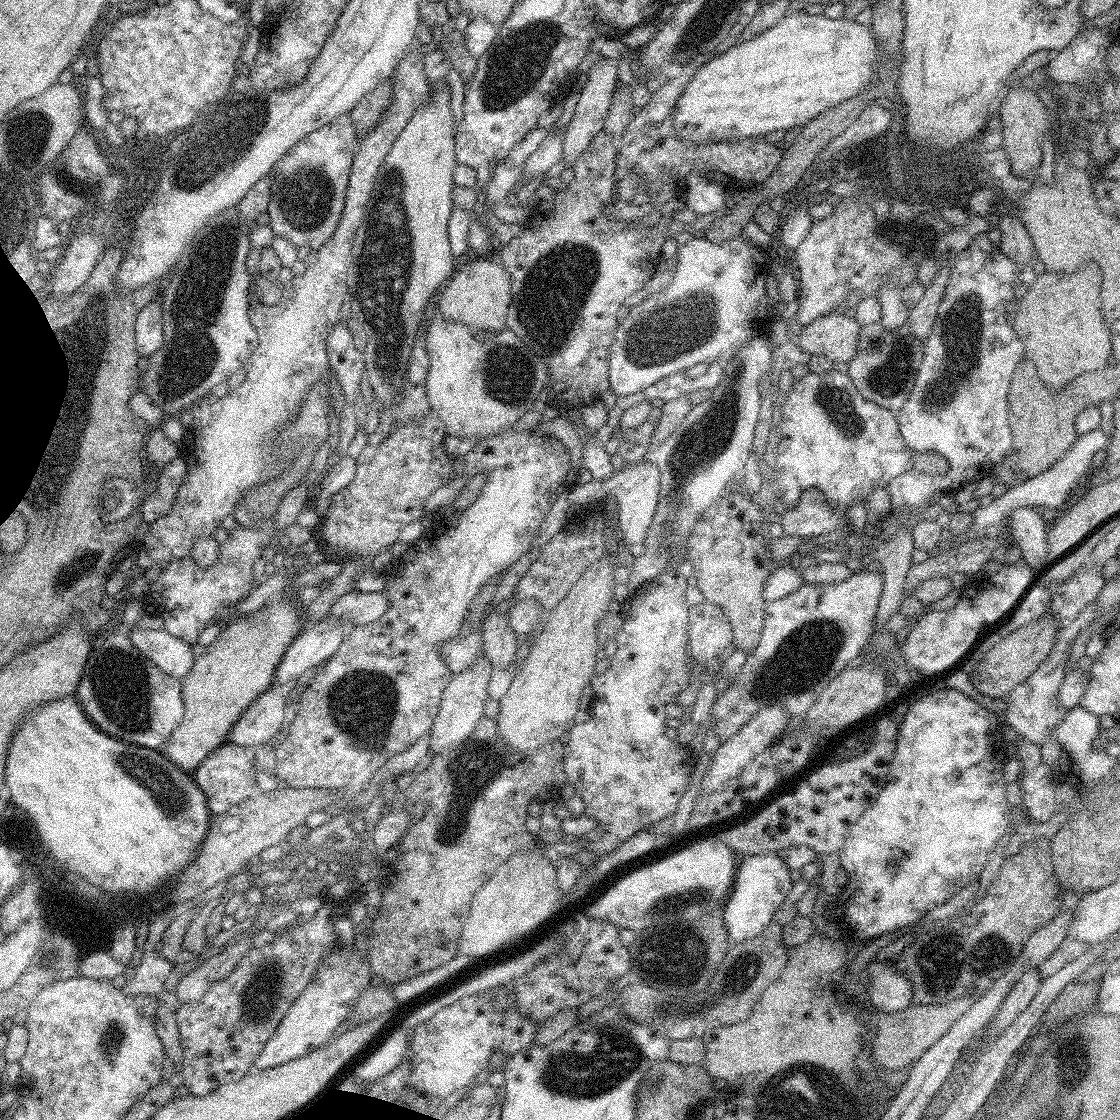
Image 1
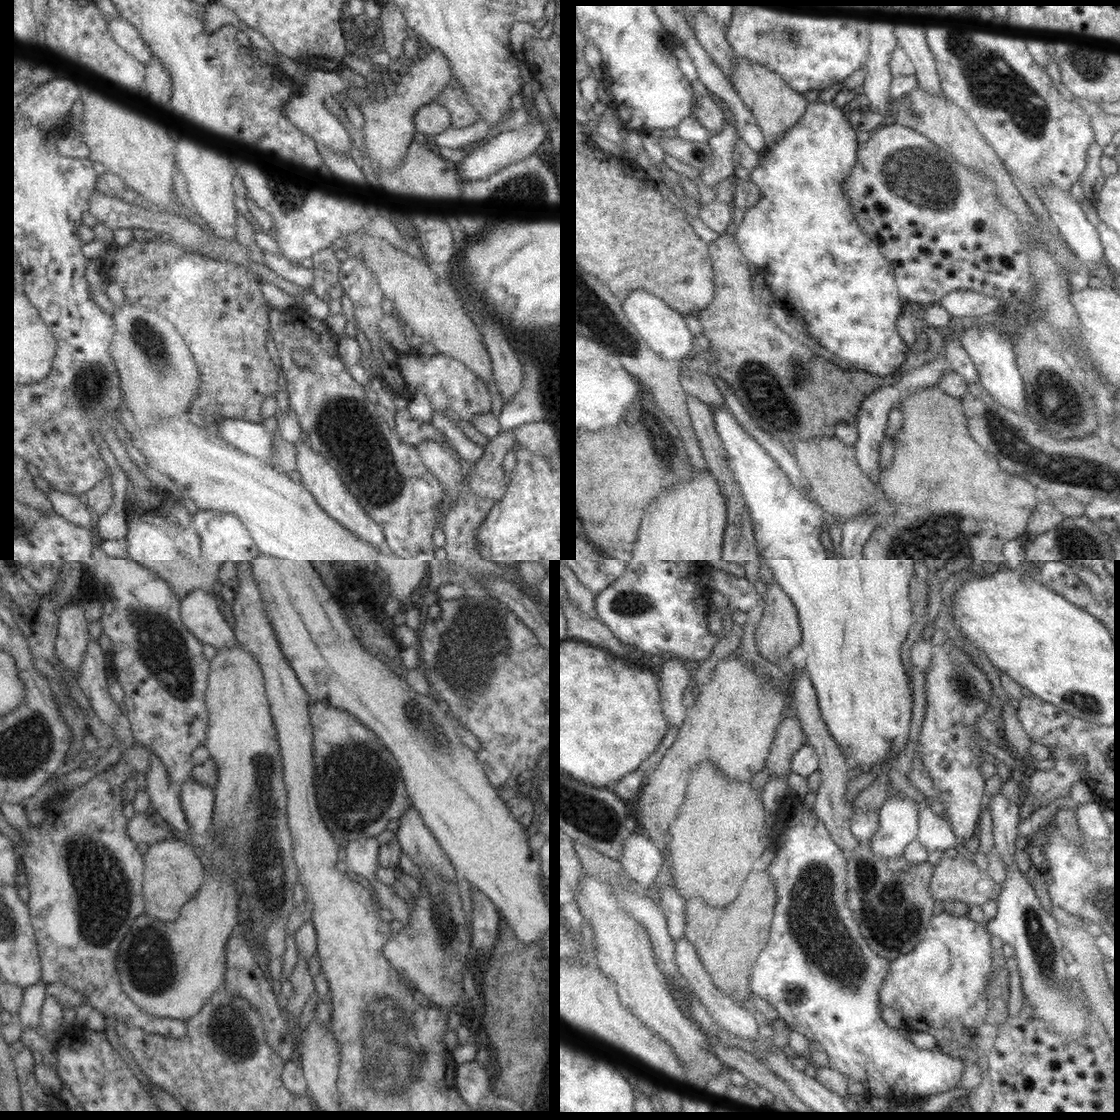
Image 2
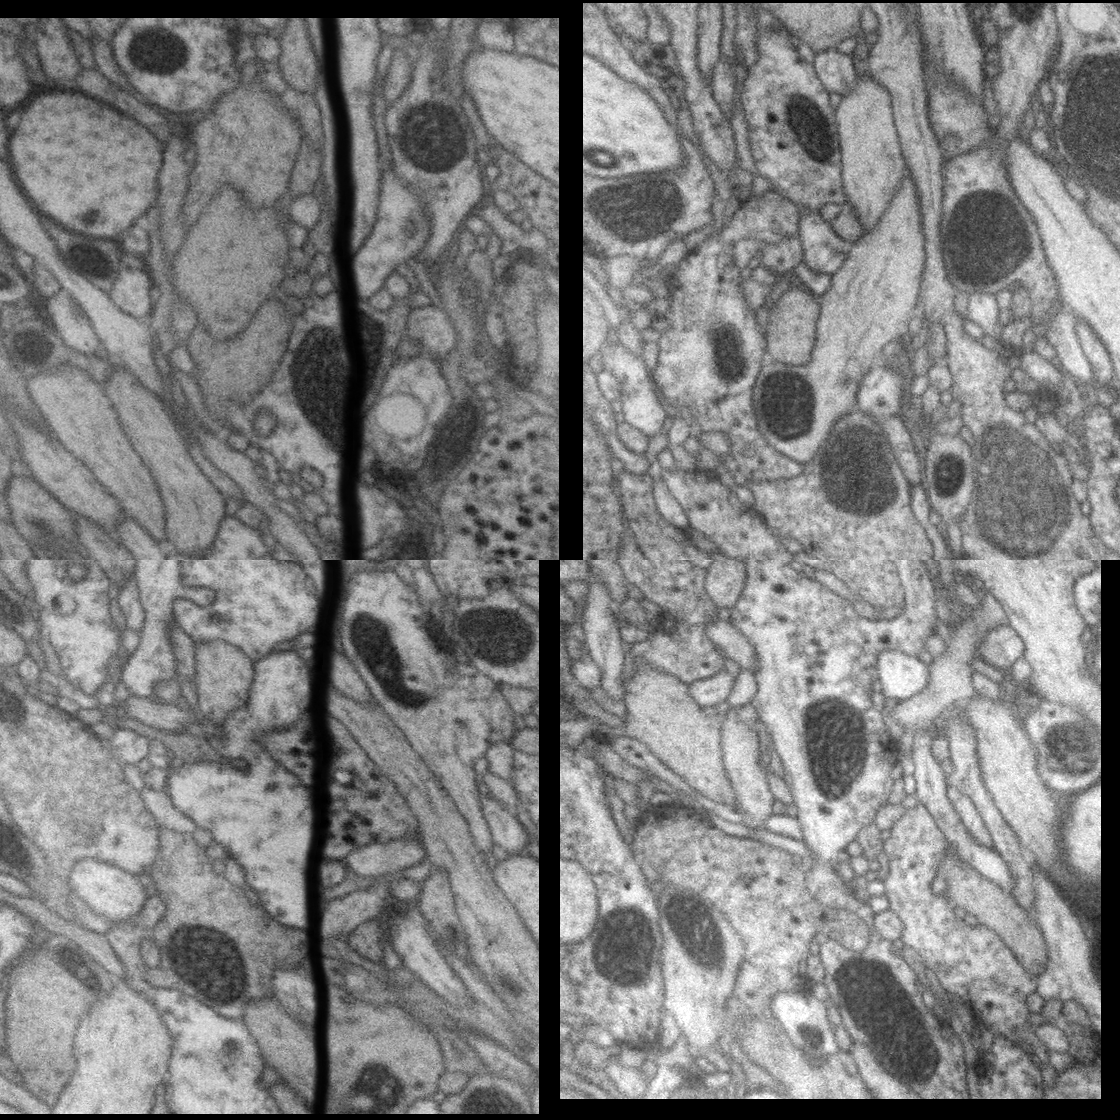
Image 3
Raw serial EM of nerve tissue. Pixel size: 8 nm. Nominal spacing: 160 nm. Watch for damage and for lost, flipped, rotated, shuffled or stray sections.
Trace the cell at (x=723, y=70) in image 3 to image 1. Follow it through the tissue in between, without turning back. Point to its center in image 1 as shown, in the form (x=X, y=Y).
(x=550, y=151)

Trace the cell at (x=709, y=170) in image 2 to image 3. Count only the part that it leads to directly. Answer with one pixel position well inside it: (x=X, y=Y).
(x=129, y=749)

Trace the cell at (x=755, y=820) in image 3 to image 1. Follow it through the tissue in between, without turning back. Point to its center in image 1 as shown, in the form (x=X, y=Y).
(x=461, y=705)

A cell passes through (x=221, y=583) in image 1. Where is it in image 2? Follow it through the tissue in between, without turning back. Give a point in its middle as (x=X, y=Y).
(x=453, y=96)

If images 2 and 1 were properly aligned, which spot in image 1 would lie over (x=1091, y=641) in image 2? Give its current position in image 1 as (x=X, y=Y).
(x=705, y=78)

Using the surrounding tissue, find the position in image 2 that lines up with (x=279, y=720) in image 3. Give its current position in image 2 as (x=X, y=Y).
(x=831, y=161)

